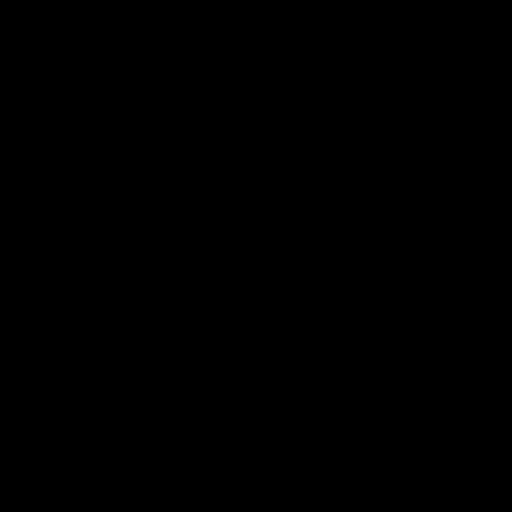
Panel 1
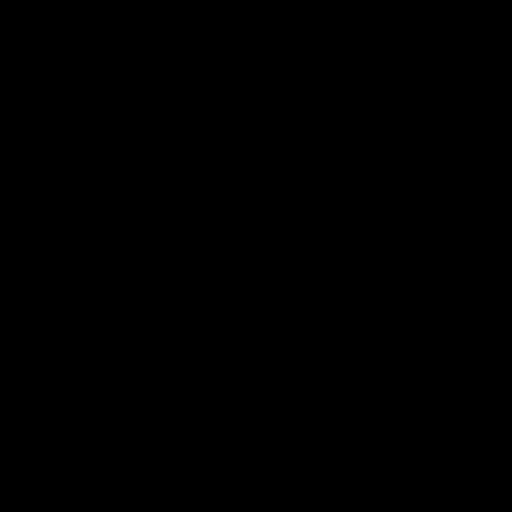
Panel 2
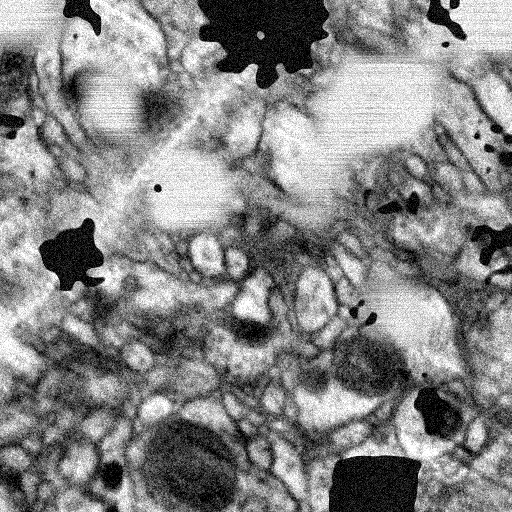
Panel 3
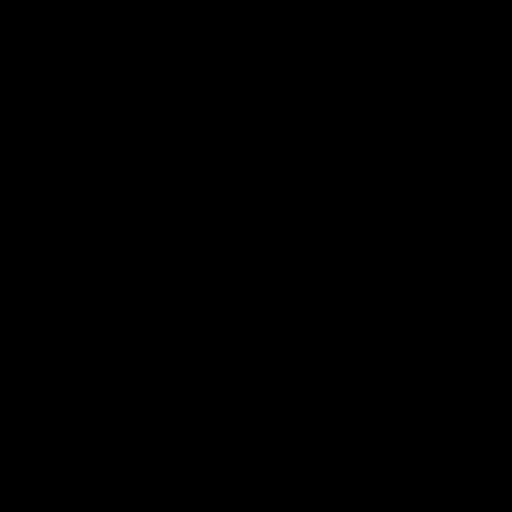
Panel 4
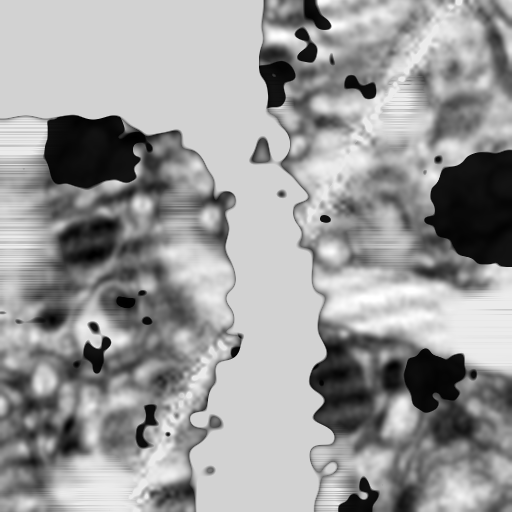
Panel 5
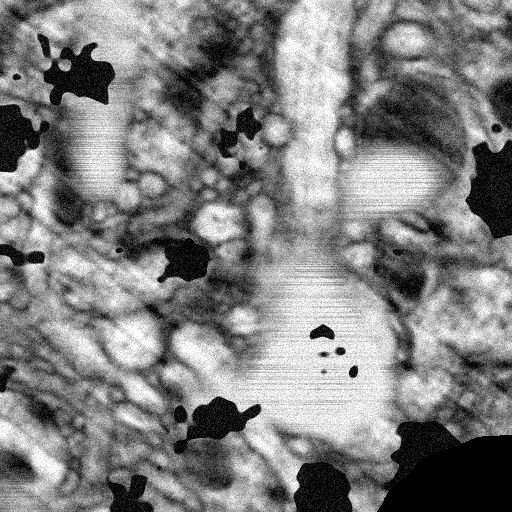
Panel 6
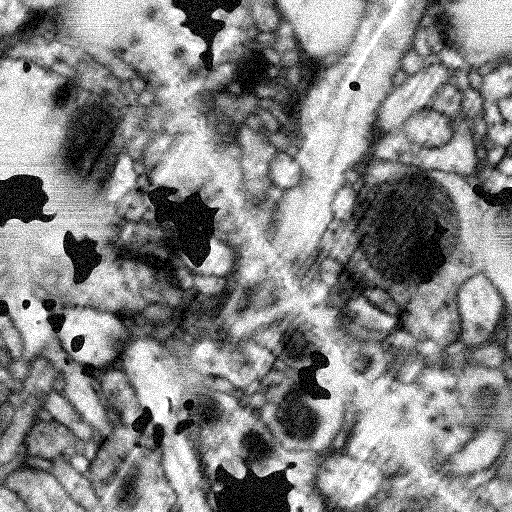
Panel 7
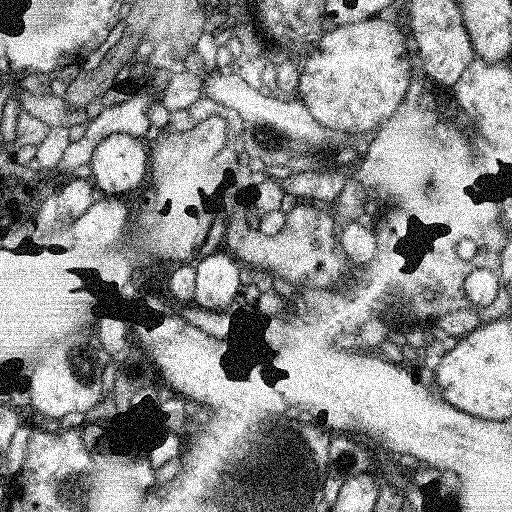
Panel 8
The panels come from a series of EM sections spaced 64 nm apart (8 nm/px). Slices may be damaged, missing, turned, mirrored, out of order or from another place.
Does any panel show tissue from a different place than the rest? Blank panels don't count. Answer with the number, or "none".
none

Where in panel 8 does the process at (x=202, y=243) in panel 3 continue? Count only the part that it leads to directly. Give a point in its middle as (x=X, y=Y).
(x=216, y=281)

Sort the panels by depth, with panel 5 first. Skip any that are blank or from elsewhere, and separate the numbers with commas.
5, 8, 6, 7, 3

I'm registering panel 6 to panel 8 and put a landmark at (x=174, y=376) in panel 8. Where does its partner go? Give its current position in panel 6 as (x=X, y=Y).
(x=325, y=236)

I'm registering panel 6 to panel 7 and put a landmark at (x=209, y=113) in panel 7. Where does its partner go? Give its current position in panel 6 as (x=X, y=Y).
(x=191, y=96)

